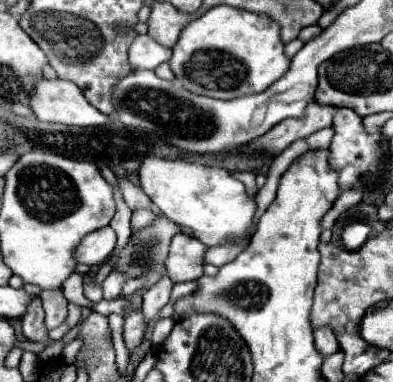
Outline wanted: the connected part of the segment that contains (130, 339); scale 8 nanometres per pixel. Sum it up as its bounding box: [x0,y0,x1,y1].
[123,310,146,352]

